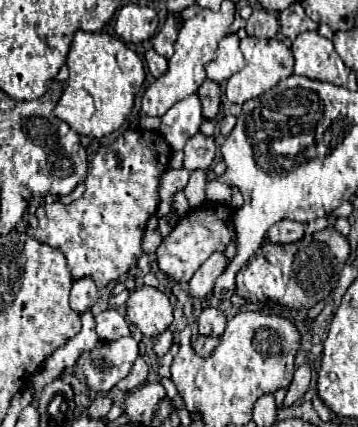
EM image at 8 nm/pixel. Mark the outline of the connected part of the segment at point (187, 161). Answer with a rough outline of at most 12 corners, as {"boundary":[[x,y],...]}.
{"boundary":[[201,133],[185,145],[183,169],[209,169],[215,159],[213,137]]}

